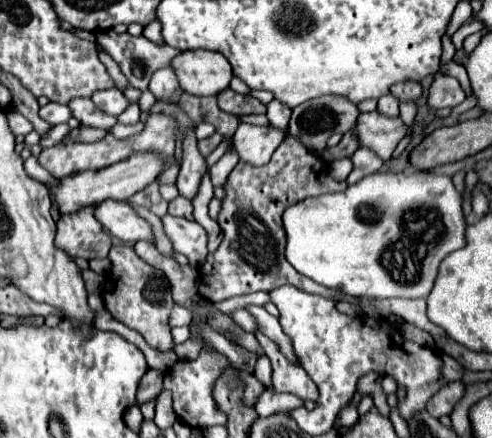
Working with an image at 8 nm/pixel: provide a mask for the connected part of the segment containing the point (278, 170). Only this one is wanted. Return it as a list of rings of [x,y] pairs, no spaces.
[[[285,137],[285,141],[275,149],[271,161],[263,167],[251,167],[247,163],[237,163],[235,169],[229,173],[223,191],[225,197],[221,199],[221,211],[219,211],[219,225],[223,229],[223,241],[215,253],[207,257],[207,261],[199,269],[199,293],[219,303],[223,299],[235,297],[235,295],[247,295],[253,291],[271,291],[285,283],[297,285],[299,289],[305,289],[309,293],[317,293],[329,299],[337,301],[349,301],[349,303],[361,303],[365,313],[371,317],[387,317],[389,313],[397,313],[405,321],[417,325],[419,329],[431,333],[435,341],[441,341],[447,337],[447,333],[433,325],[427,315],[425,299],[381,299],[381,301],[357,301],[353,297],[347,297],[339,293],[337,289],[325,289],[317,285],[315,281],[309,281],[307,277],[301,277],[287,261],[285,261],[285,231],[281,223],[281,215],[285,207],[305,199],[325,193],[323,183],[319,181],[321,173],[325,171],[323,159],[309,151],[301,141],[295,137]]]

